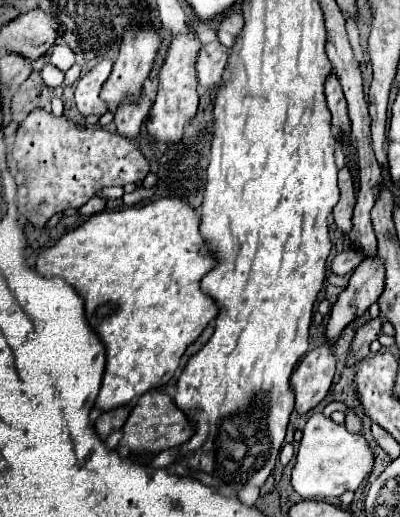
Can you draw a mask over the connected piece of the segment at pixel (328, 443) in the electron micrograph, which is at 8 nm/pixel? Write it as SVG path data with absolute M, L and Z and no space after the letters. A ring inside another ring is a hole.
M314 412L304 430L298 446L296 464L292 470L292 488L306 500L338 498L346 490L356 490L372 470L372 450L364 436L350 434L344 424L332 422L320 412Z

